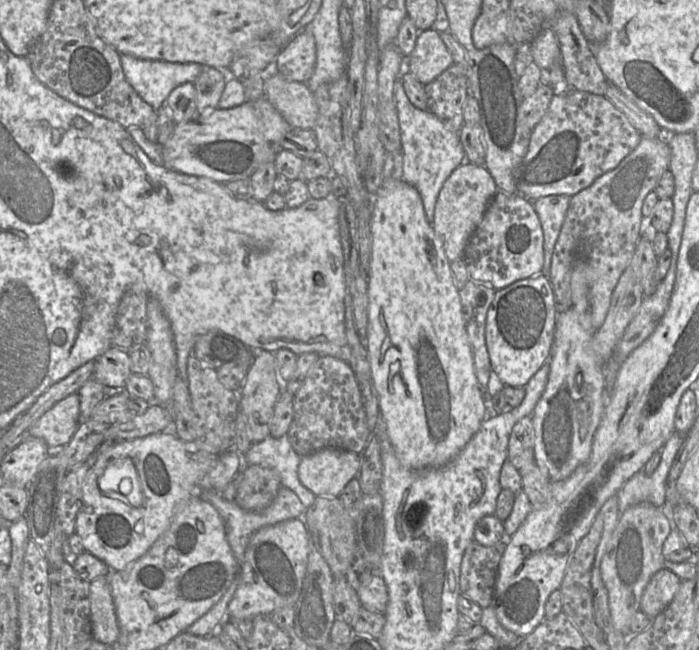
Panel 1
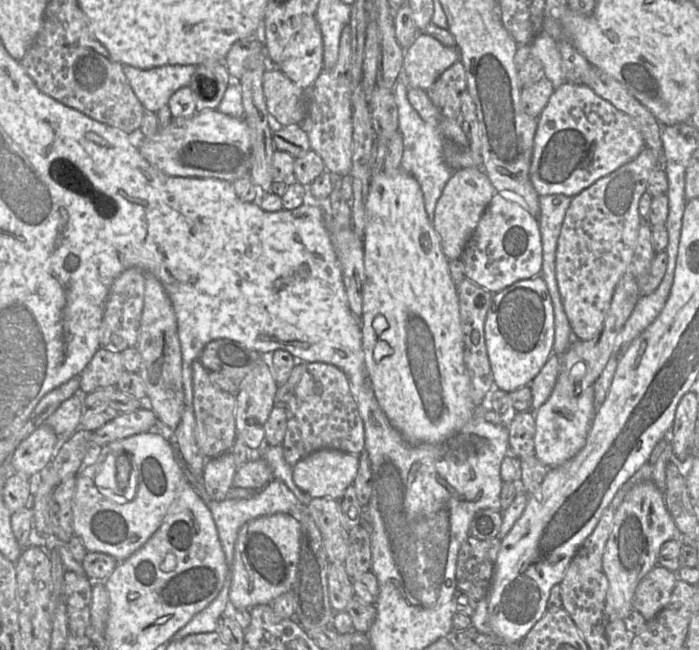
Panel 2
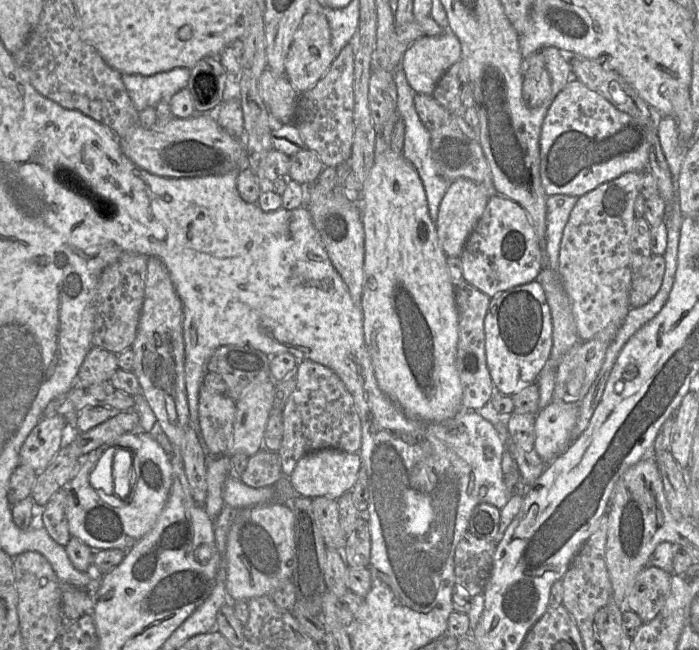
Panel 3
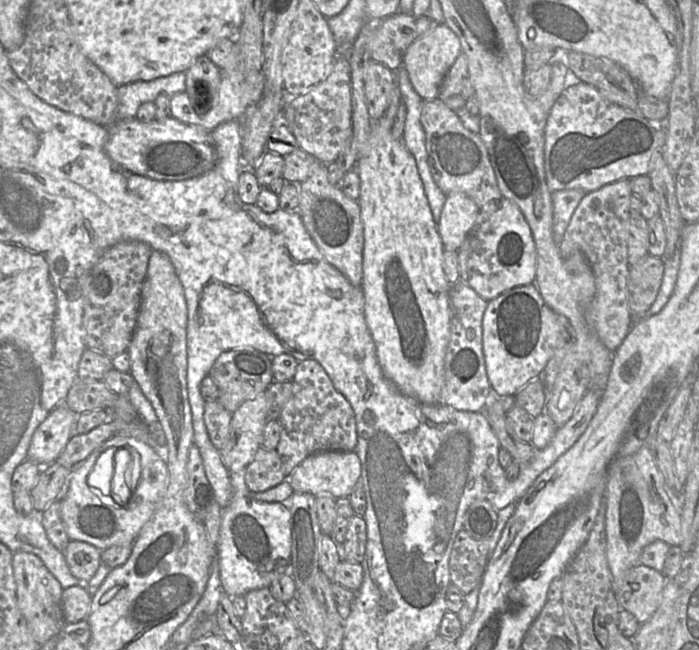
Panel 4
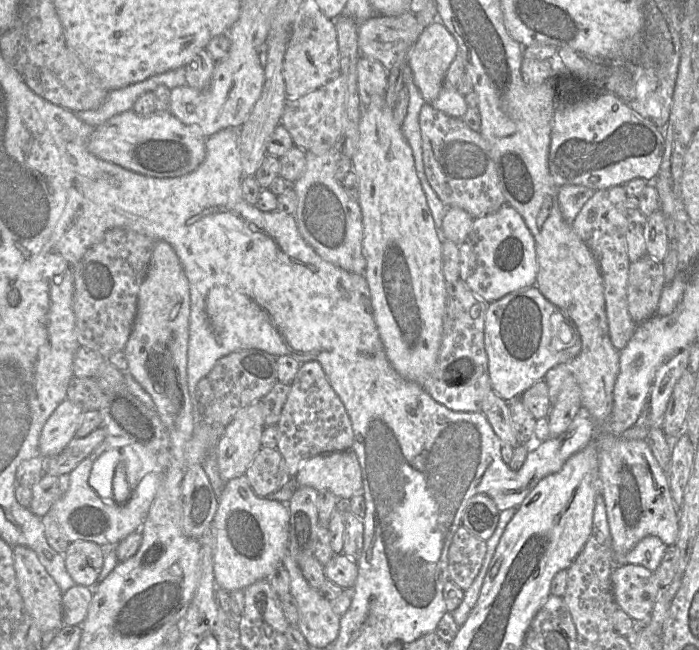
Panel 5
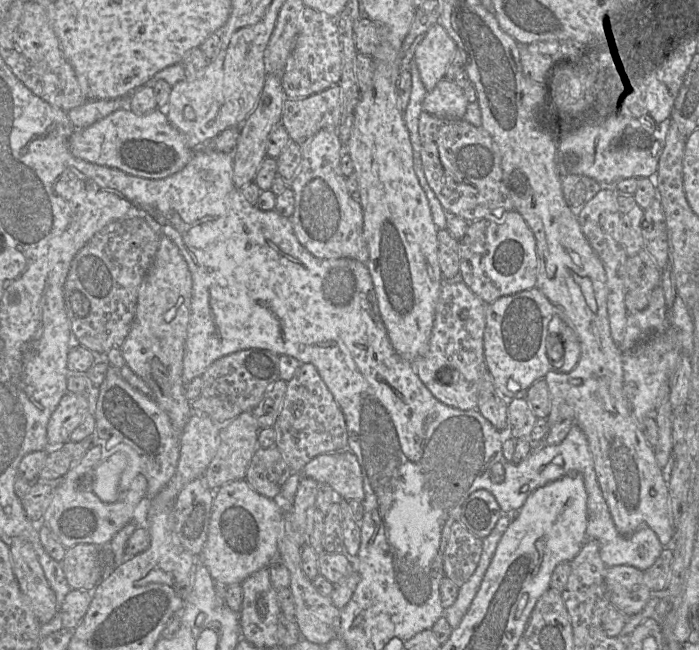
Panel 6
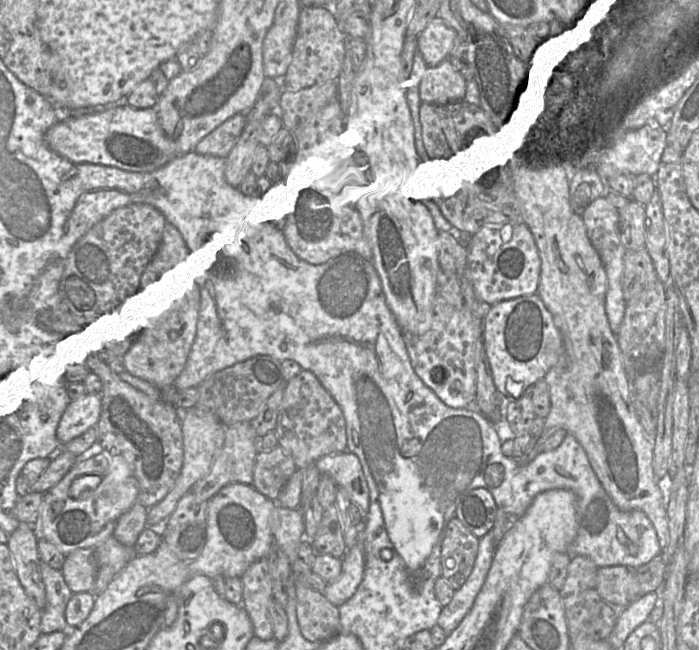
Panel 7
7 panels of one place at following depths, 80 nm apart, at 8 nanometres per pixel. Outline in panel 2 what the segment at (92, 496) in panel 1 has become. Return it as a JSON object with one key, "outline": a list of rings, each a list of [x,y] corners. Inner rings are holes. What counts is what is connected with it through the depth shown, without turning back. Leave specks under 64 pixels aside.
{"outline":[[[145,432],[117,440],[101,447],[97,461],[77,473],[76,490],[72,502],[72,520],[74,534],[82,539],[88,552],[100,552],[113,556],[118,562],[129,558],[142,547],[160,527],[163,518],[173,502],[183,471],[176,458],[172,445],[157,433]],[[126,455],[131,462],[129,481],[124,489],[117,482],[117,462]],[[98,488],[110,489],[124,496],[128,502],[116,503],[104,496]]]}

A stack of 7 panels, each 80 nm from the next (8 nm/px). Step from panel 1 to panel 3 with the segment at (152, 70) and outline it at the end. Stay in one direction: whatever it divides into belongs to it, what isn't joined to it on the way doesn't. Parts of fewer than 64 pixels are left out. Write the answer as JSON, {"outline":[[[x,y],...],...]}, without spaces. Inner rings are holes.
{"outline":[[[175,67],[152,75],[122,74],[124,85],[138,112],[147,107],[156,107],[162,101],[170,99],[188,85],[190,69]]]}

